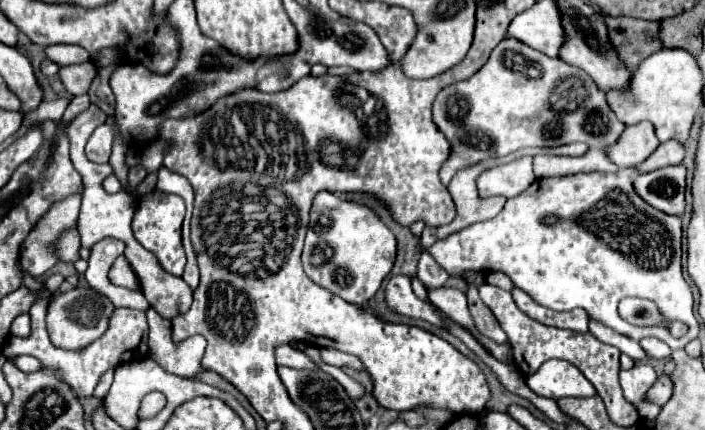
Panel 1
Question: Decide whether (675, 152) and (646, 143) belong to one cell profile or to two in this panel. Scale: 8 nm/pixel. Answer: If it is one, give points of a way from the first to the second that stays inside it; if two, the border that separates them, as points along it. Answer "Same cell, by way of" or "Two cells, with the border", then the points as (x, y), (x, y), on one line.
Two cells, with the border (634, 167), (637, 166), (637, 164), (644, 162), (657, 149), (657, 146), (660, 143)

